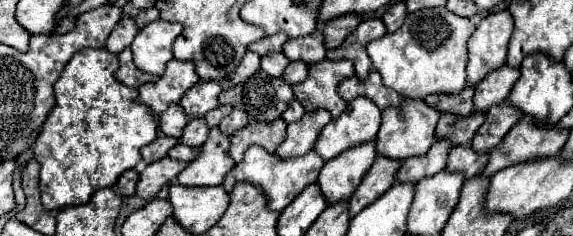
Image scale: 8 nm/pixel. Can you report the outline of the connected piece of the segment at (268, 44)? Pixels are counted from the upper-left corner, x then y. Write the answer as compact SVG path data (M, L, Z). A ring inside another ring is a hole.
M276 33L276 35L268 35L268 37L262 37L260 41L252 43L248 49L258 53L258 55L266 55L266 53L272 53L272 51L282 51L282 45L286 43L288 35L286 33Z

